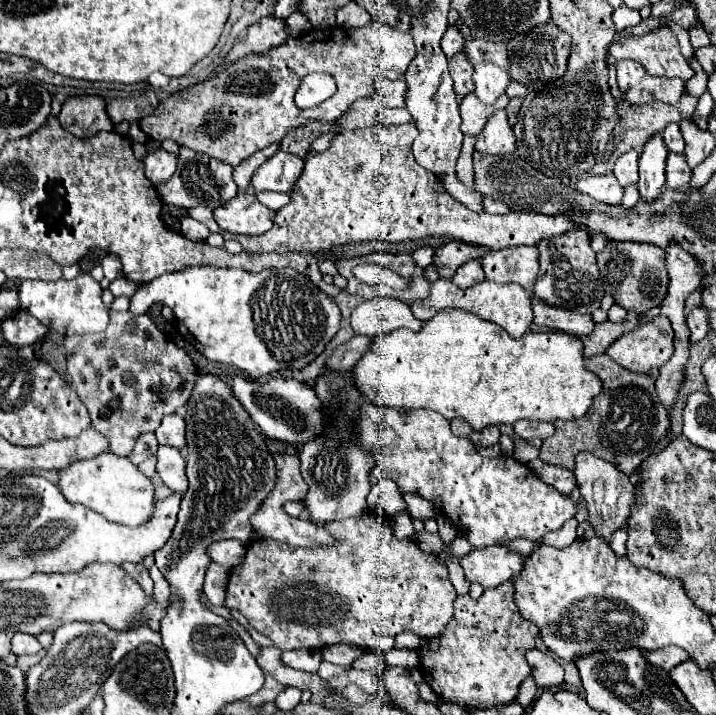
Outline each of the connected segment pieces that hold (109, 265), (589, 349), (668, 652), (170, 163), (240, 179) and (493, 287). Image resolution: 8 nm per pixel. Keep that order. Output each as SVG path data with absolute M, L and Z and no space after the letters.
M106 255L104 259L102 259L102 269L104 269L104 275L106 275L106 279L112 283L114 279L118 279L120 277L120 271L122 271L122 267L120 267L120 261L114 257L114 255Z
M628 311L626 319L620 323L612 323L612 321L604 321L600 325L596 325L594 333L588 337L580 337L584 343L584 357L594 357L594 355L602 355L606 353L606 349L624 333L632 331L638 327L638 317L642 317L642 311Z
M664 647L664 649L658 649L658 651L650 651L650 653L646 653L646 659L650 663L666 669L666 671L674 669L682 661L688 661L686 651L684 649L678 649L678 647Z
M158 147L144 157L144 167L146 167L146 177L152 179L154 185L160 185L162 181L168 181L174 175L176 155L166 153L162 147Z
M270 145L270 147L262 149L262 151L256 151L250 159L242 161L240 165L236 165L236 167L234 167L234 181L236 181L236 185L238 185L240 189L248 189L248 187L250 187L250 179L252 179L252 175L256 173L256 169L258 169L268 157L272 157L276 151L278 151L278 145Z
M438 279L436 283L432 283L430 287L430 297L426 297L426 301L414 301L414 305L410 305L414 317L418 317L420 321L428 321L434 317L434 313L438 313L444 307L456 307L456 309L464 309L470 311L486 321L492 321L500 327L504 327L508 331L510 337L522 337L530 323L532 323L532 299L530 293L516 285L516 283L508 283L508 285L498 285L492 281L482 281L470 289L460 289L450 281Z

